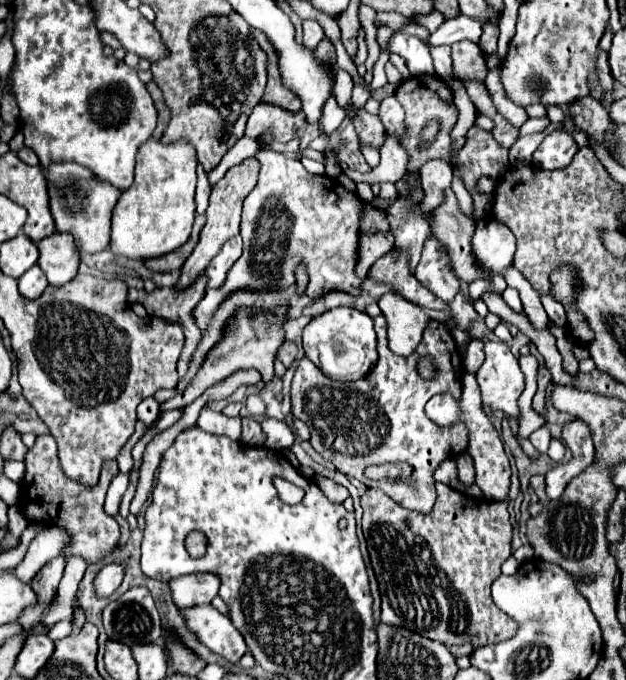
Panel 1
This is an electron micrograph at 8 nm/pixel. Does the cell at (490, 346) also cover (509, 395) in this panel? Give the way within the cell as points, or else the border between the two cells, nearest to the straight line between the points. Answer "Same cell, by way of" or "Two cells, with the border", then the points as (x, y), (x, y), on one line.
Same cell, by way of (507, 369)

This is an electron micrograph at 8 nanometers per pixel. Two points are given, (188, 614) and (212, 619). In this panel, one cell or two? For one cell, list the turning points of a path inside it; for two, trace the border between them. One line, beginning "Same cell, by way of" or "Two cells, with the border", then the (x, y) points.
Same cell, by way of (212, 618)

